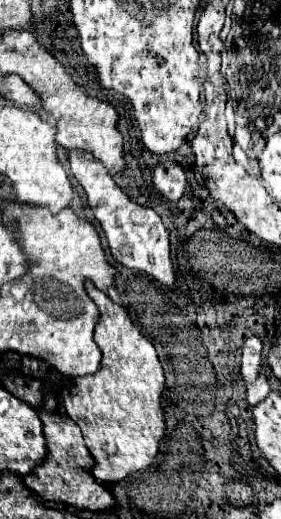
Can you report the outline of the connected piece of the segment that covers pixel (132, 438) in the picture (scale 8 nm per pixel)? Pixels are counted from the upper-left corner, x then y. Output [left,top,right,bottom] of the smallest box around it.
[61,282,165,484]

